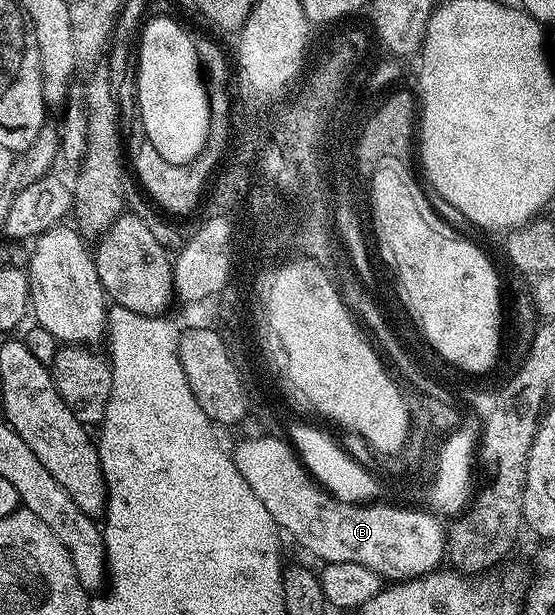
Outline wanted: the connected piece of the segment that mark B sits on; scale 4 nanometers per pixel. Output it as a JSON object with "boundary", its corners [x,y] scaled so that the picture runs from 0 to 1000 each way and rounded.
{"boundary":[[[474,707],[454,709],[450,712],[432,714],[432,722],[425,725],[423,735],[420,728],[420,746],[427,764],[434,771],[434,777],[441,777],[441,784],[449,784],[449,790],[456,797],[456,803],[463,803],[463,810],[470,810],[470,823],[477,823],[477,829],[485,829],[485,836],[492,842],[492,849],[512,867],[517,865],[548,891],[553,898],[562,898],[564,902],[575,909],[575,914],[587,914],[591,917],[605,917],[607,914],[643,914],[665,920],[674,930],[681,930],[685,938],[699,940],[703,945],[717,946],[721,943],[744,943],[753,937],[771,937],[773,932],[786,928],[793,922],[791,917],[800,915],[802,899],[805,896],[805,868],[802,863],[802,852],[796,844],[784,833],[777,829],[764,829],[766,833],[753,833],[748,826],[710,826],[705,820],[690,820],[692,816],[663,816],[663,818],[625,818],[598,807],[589,795],[577,790],[568,776],[564,776],[546,756],[541,748],[539,737],[526,727],[515,714],[505,712],[501,707]]]}

